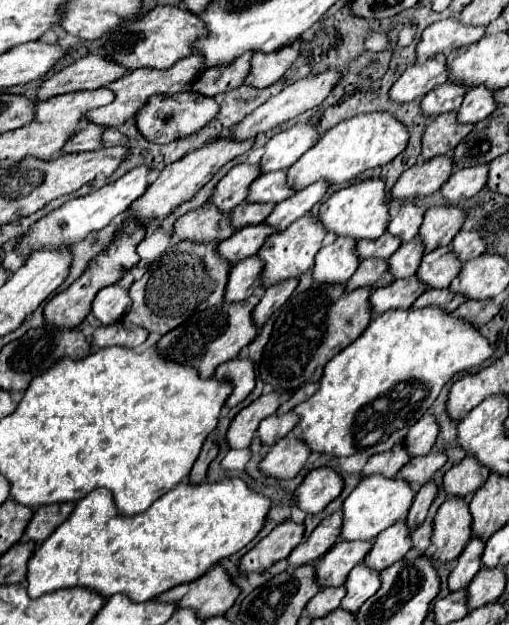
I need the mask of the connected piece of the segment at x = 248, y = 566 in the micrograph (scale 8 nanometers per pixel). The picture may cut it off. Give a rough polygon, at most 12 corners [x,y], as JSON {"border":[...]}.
{"border":[[285,520],[241,558],[241,572],[265,572],[301,542]]}

